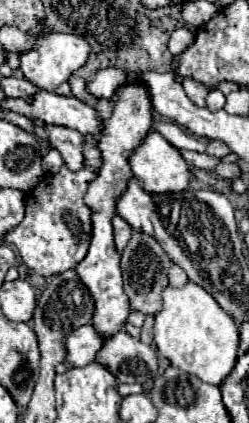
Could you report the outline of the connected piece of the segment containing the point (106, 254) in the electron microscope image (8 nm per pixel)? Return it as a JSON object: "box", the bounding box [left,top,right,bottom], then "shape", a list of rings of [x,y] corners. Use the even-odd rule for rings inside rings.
{"box":[76,83,152,337],"shape":[[[140,83],[126,85],[118,91],[116,107],[112,117],[108,119],[106,131],[98,135],[98,149],[102,149],[102,169],[96,171],[96,179],[92,181],[84,201],[92,211],[92,241],[86,257],[78,263],[76,273],[82,279],[82,283],[90,289],[94,301],[96,301],[96,313],[92,317],[92,325],[104,335],[110,337],[118,333],[130,313],[128,297],[122,289],[122,271],[120,271],[120,255],[114,247],[112,237],[112,217],[116,215],[116,201],[122,195],[122,189],[126,189],[130,177],[134,177],[130,169],[130,155],[134,149],[144,141],[146,133],[152,129],[152,105],[148,99],[148,91]]]}

